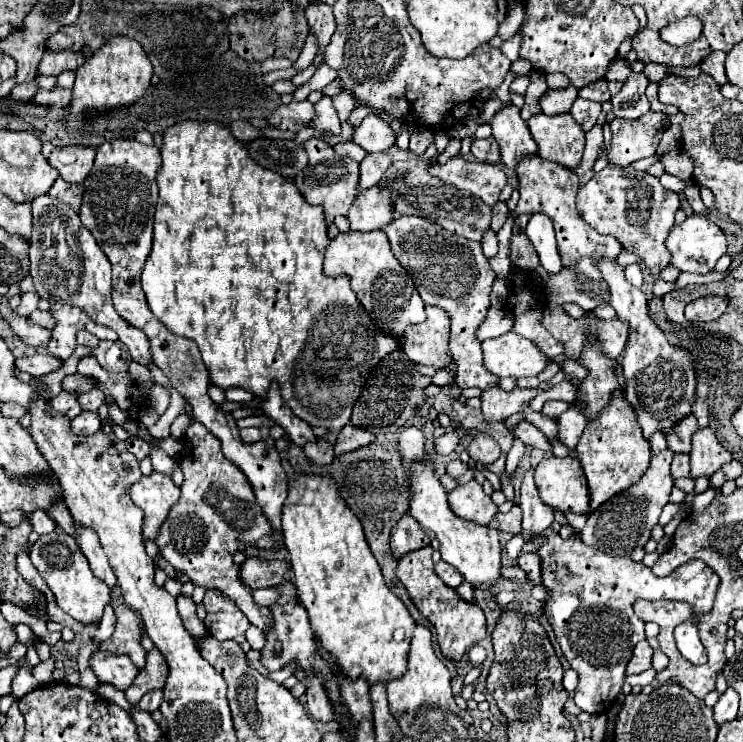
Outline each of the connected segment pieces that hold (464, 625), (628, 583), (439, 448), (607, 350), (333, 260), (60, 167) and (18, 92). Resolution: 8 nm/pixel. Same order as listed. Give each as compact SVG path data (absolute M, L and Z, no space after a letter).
M424 546L416 552L408 552L398 560L398 580L408 588L408 594L412 596L416 608L434 624L436 634L438 634L438 646L440 652L446 658L460 660L470 646L480 642L486 636L486 618L480 606L466 602L456 594L456 590L448 588L434 572L434 562L432 562L432 546Z
M554 528L544 530L548 542L538 548L542 558L542 584L550 590L550 600L544 604L546 616L562 646L564 658L578 672L578 688L574 702L590 714L608 712L624 684L624 670L632 656L632 648L644 640L644 622L634 614L632 604L638 598L646 600L682 600L692 606L692 620L686 620L674 631L676 645L692 664L704 664L706 650L700 642L696 620L712 610L720 578L702 560L692 560L666 578L652 574L644 562L634 562L630 556L610 556L582 542L582 538L562 540Z
M456 422L456 426L452 428L452 432L446 432L444 436L436 438L436 454L450 454L456 450L458 442L460 442L460 422Z
M618 316L614 320L596 318L596 336L600 336L600 348L604 348L604 356L618 358L628 340L628 324Z
M380 230L340 232L334 240L330 240L326 248L324 272L328 276L348 274L352 278L352 290L356 292L358 300L368 310L372 320L378 324L378 328L396 332L398 338L404 334L406 324L416 324L426 320L424 302L416 292L412 278L408 276L406 268L398 264L388 244L388 238Z
M68 146L54 148L48 162L60 172L66 182L82 182L92 170L96 148L92 146Z
M36 78L34 80L30 80L28 84L16 84L14 88L12 88L12 92L10 92L10 96L14 98L14 100L18 100L18 102L26 102L26 100L30 100L32 96L34 96L34 92L36 90L40 90L40 86L38 86L38 82L36 82Z

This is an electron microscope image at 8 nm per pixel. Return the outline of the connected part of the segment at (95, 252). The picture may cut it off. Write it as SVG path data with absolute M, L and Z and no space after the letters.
M50 194L38 196L32 200L32 240L30 240L30 276L34 278L34 286L42 300L72 304L82 308L96 324L112 328L120 342L124 342L130 350L134 362L150 368L150 340L146 334L126 320L122 320L110 302L110 264L94 236L80 222L78 212L68 208L68 204L60 204L60 200Z

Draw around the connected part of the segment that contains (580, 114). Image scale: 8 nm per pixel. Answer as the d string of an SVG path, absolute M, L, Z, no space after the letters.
M576 98L576 102L572 104L570 108L570 114L574 116L574 120L584 128L584 130L590 130L594 124L596 124L596 118L600 114L600 104L598 102L592 102L592 100L586 100L586 98Z

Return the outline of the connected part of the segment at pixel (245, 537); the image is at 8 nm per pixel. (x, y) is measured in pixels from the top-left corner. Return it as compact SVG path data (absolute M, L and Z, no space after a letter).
M194 422L184 436L184 450L180 454L180 468L184 472L184 482L182 482L182 496L180 500L172 506L172 512L168 514L168 520L164 520L164 524L160 526L160 532L156 536L156 546L160 550L160 554L176 568L182 570L190 576L190 580L194 582L194 586L206 586L206 588L218 588L222 590L226 596L230 596L240 610L246 614L246 618L258 626L264 634L268 634L272 630L272 612L268 606L260 606L254 596L252 596L252 588L248 588L242 580L240 580L240 564L236 564L232 558L240 548L252 546L256 544L256 540L262 538L274 538L274 528L268 522L268 518L264 516L260 504L256 504L256 496L252 492L252 486L248 484L248 478L244 476L244 472L240 472L236 468L236 464L232 464L230 460L226 460L226 456L220 450L220 440L216 440L216 436L212 436L208 432L208 428L204 428L200 422Z

